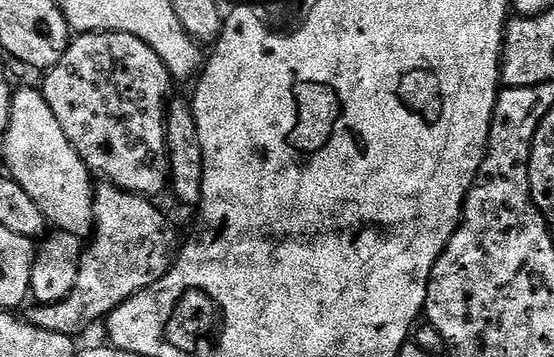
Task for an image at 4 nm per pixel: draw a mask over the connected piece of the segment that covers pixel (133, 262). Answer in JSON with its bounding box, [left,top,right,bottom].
[27,182,176,337]

